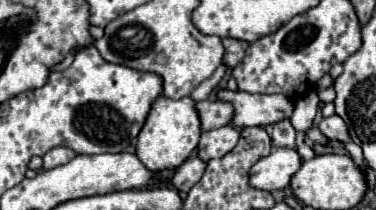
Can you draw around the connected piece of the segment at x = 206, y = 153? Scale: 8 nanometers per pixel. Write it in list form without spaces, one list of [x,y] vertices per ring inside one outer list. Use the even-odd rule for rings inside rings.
[[[224,125],[222,129],[212,129],[202,133],[198,143],[198,157],[204,161],[224,157],[230,153],[238,143],[240,131],[234,125]]]

